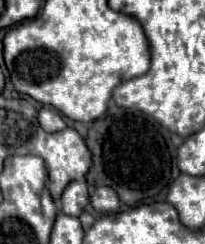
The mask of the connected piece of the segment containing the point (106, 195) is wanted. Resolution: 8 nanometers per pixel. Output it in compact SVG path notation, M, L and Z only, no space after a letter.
M98 186L92 196L92 206L98 212L116 212L120 208L120 200L112 188Z

